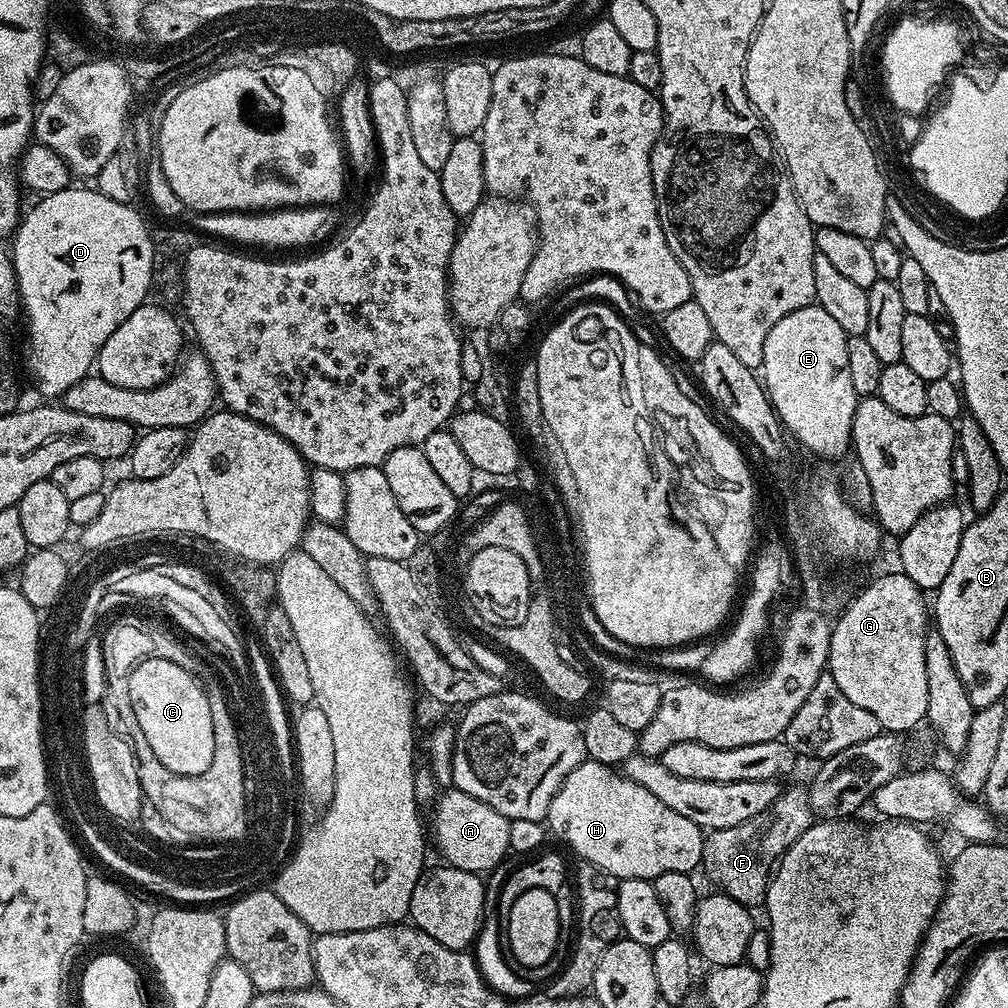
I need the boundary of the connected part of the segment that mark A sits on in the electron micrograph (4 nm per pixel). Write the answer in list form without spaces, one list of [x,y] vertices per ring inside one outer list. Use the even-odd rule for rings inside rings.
[[[455,786],[449,787],[445,792],[448,793],[445,796],[443,793],[431,809],[433,812],[430,840],[431,843],[432,840],[436,843],[436,848],[440,851],[440,860],[445,865],[452,865],[458,870],[477,874],[487,874],[505,863],[504,855],[509,855],[510,852],[508,819],[498,814],[498,810],[486,806],[486,802],[478,802],[478,798],[458,790]]]

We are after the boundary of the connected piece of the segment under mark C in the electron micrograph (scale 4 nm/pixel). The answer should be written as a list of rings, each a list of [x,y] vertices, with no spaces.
[[[162,658],[141,660],[130,674],[130,703],[134,706],[134,715],[138,717],[138,726],[142,726],[142,734],[146,734],[146,742],[150,742],[150,750],[158,754],[158,762],[162,762],[162,766],[174,770],[174,774],[187,776],[202,774],[206,766],[210,766],[214,758],[214,722],[210,722],[210,702],[204,687],[182,670],[182,666]]]

